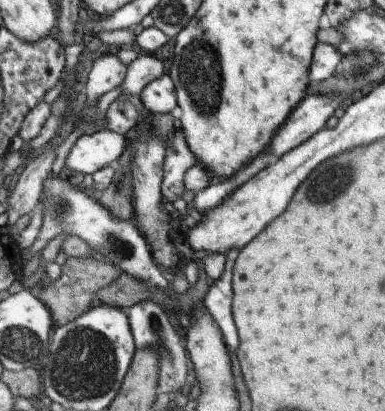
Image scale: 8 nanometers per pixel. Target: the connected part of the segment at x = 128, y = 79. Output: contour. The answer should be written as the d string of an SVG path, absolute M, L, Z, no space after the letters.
M140 54L126 66L125 76L120 84L122 93L139 96L149 82L163 75L163 64L154 54Z

